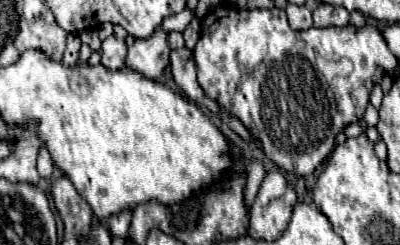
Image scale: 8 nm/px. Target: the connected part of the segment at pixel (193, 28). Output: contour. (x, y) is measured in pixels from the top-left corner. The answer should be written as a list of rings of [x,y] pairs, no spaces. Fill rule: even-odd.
[[[194,18],[194,20],[186,26],[186,30],[184,30],[182,34],[184,34],[184,40],[186,40],[186,48],[188,48],[188,50],[194,50],[196,42],[198,42],[198,38],[200,38],[200,22]]]

